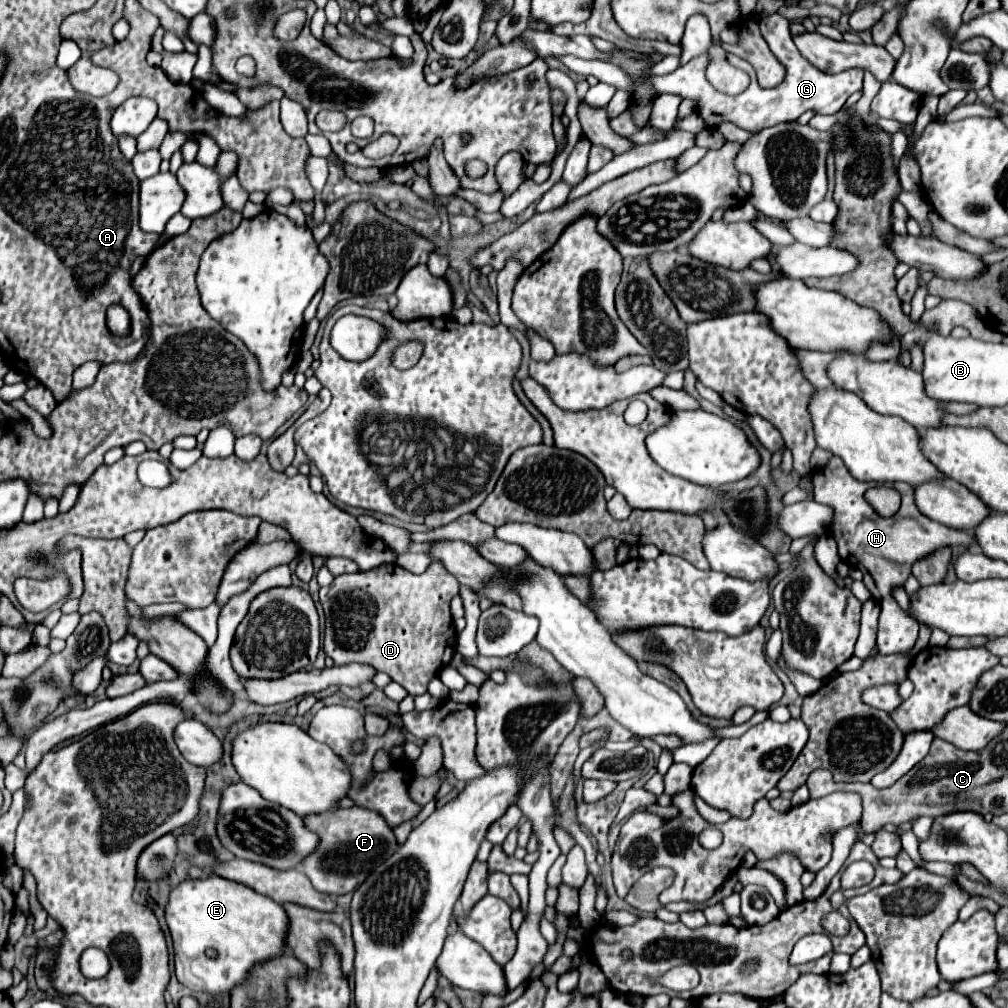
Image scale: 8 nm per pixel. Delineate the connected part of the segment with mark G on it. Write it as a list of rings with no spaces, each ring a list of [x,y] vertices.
[[[772,14],[772,16],[762,16],[762,20],[759,22],[759,27],[762,36],[769,45],[772,54],[784,64],[786,68],[786,80],[776,86],[776,88],[770,88],[770,90],[764,90],[758,86],[756,74],[754,74],[753,67],[748,64],[746,60],[734,56],[734,54],[728,54],[728,62],[734,64],[736,68],[744,70],[750,74],[752,82],[750,86],[738,94],[738,96],[728,96],[728,94],[722,94],[718,90],[714,90],[710,86],[710,82],[706,80],[704,76],[704,68],[706,68],[706,54],[702,56],[696,56],[692,58],[686,66],[680,66],[678,70],[674,70],[672,74],[666,74],[666,76],[652,76],[652,78],[632,78],[630,74],[626,74],[622,68],[610,64],[610,62],[602,62],[602,60],[578,60],[574,56],[562,56],[560,62],[566,64],[570,70],[578,72],[578,74],[584,74],[584,76],[596,76],[600,82],[606,82],[606,84],[612,84],[620,90],[626,90],[630,96],[634,94],[634,90],[638,90],[638,86],[646,84],[646,86],[652,86],[654,94],[662,94],[662,92],[676,92],[683,99],[688,98],[696,102],[696,108],[698,108],[698,114],[704,116],[706,120],[706,126],[708,128],[714,128],[714,120],[728,120],[728,122],[734,122],[736,126],[744,128],[744,130],[750,130],[750,132],[758,132],[762,128],[768,128],[768,126],[776,126],[778,122],[790,122],[790,120],[796,120],[798,116],[802,116],[804,112],[808,110],[814,110],[816,114],[834,114],[842,108],[842,104],[846,102],[846,98],[858,90],[862,90],[864,71],[860,68],[852,68],[852,70],[846,70],[846,72],[840,72],[840,74],[824,74],[820,72],[818,68],[814,68],[810,62],[806,62],[800,54],[798,54],[798,48],[794,46],[792,36],[790,36],[790,30],[788,30],[790,22],[778,14]]]

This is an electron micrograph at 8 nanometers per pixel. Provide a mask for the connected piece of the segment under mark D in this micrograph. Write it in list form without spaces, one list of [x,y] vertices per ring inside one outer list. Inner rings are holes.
[[[432,562],[428,566],[428,570],[424,574],[412,574],[404,568],[400,568],[398,564],[382,564],[374,570],[368,572],[354,572],[354,574],[340,574],[334,578],[334,582],[328,588],[320,588],[320,602],[324,608],[324,616],[326,616],[326,634],[324,634],[324,652],[336,662],[336,664],[348,664],[348,662],[370,662],[372,666],[376,666],[378,672],[386,672],[394,682],[398,682],[400,686],[404,686],[408,690],[410,696],[418,696],[426,692],[428,682],[436,676],[438,670],[442,670],[454,656],[456,652],[456,628],[452,624],[452,616],[450,616],[450,600],[460,594],[460,582],[444,570],[444,566],[440,562]]]

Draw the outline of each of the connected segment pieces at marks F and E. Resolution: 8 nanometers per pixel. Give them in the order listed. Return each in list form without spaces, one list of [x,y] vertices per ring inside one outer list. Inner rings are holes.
[[[360,806],[348,810],[338,808],[334,814],[316,814],[304,818],[304,822],[320,836],[320,846],[314,854],[310,854],[310,858],[306,858],[306,862],[302,864],[302,872],[310,878],[316,890],[332,896],[348,894],[358,888],[366,880],[366,876],[382,864],[382,860],[390,858],[392,852],[398,850],[394,830],[374,810],[366,810]]]
[[[222,876],[184,880],[178,884],[170,892],[166,922],[174,942],[177,980],[193,992],[206,992],[210,996],[230,996],[236,986],[248,980],[256,964],[282,958],[288,950],[286,934],[290,918],[286,910],[274,900],[256,894],[252,888]],[[208,948],[214,948],[218,956],[208,958]]]

